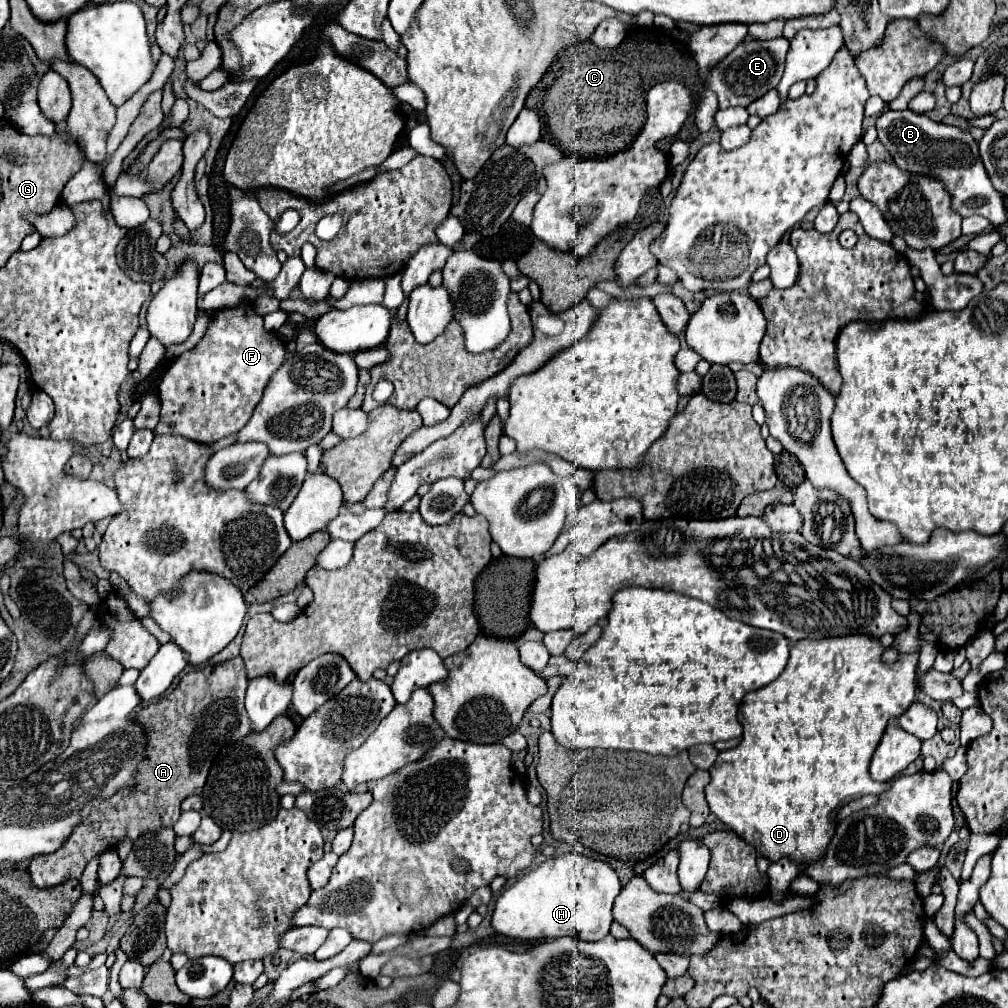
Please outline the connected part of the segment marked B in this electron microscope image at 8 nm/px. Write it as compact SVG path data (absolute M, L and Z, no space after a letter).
M886 110L876 120L876 130L880 142L886 146L900 170L936 178L944 184L950 196L950 206L956 214L960 214L962 218L980 214L988 218L994 226L1006 222L1004 200L1000 206L1000 194L990 184L990 178L978 156L978 144L968 130L934 122L928 116L914 114L910 110Z

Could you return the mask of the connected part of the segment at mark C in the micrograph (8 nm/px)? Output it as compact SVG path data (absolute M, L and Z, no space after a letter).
M634 28L614 50L596 50L586 44L562 50L528 94L526 108L544 116L564 156L602 160L632 146L646 122L646 94L664 80L700 82L692 52L666 32Z

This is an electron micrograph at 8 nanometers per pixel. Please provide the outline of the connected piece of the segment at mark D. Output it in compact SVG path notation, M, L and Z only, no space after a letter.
M852 636L826 638L820 642L796 642L780 678L744 696L740 704L740 722L744 726L742 742L732 750L720 752L710 770L712 780L706 786L706 802L720 822L752 844L758 856L768 862L778 862L780 858L790 858L800 866L820 862L832 840L830 820L842 806L864 794L882 794L896 778L923 769L923 757L919 756L888 782L876 782L870 778L870 758L886 724L904 714L916 698L918 654L902 654L900 662L884 664L880 662L882 652L884 648L876 638Z

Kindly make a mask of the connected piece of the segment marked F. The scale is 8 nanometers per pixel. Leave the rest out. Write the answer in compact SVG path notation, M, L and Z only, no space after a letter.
M240 304L236 308L216 310L206 336L192 350L184 352L170 364L158 386L162 412L154 434L176 434L194 442L214 444L220 438L236 434L250 420L256 404L264 396L266 384L270 382L272 374L284 364L286 354L282 340L276 334L266 332L262 318L250 308L250 304Z

